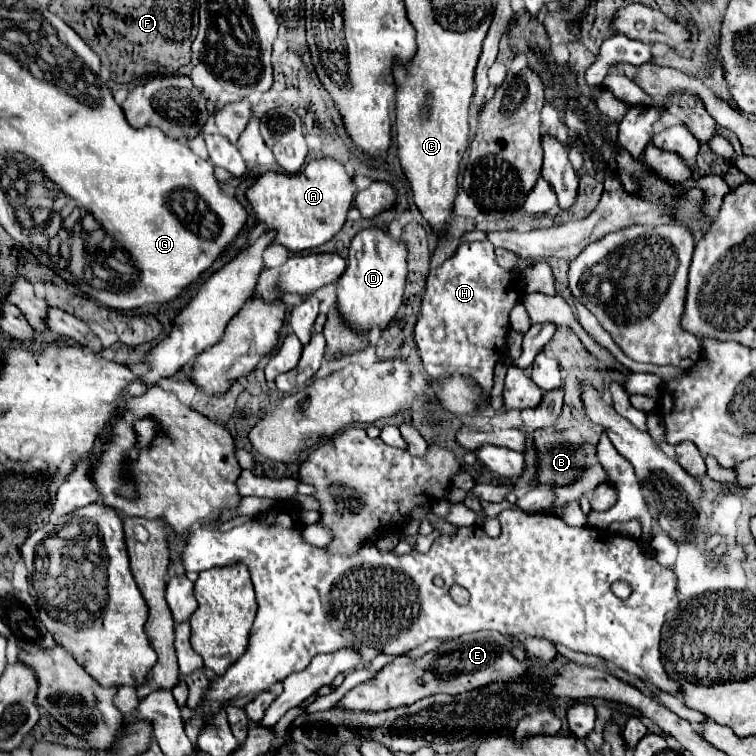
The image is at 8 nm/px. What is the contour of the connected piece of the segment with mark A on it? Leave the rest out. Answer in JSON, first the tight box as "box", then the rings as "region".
{"box":[247,158,355,252],"region":[[[317,158],[311,160],[303,172],[297,174],[287,174],[287,172],[267,172],[261,178],[253,182],[253,186],[247,190],[247,200],[253,206],[253,214],[259,224],[265,226],[265,232],[275,232],[273,244],[281,244],[291,252],[301,252],[309,250],[315,246],[321,246],[329,242],[345,224],[345,216],[349,206],[353,204],[355,196],[355,186],[351,176],[345,172],[345,166],[339,164],[337,160],[331,158]]]}

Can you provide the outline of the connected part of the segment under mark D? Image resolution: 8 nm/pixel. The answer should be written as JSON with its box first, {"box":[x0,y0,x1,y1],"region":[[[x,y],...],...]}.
{"box":[337,226,407,330],"region":[[[377,226],[365,228],[351,240],[347,268],[341,276],[341,280],[337,282],[339,312],[343,314],[345,322],[357,330],[371,330],[373,326],[385,328],[403,302],[405,280],[407,280],[407,246],[405,246],[405,242],[399,238],[391,238],[387,234],[387,230],[383,230],[383,228],[377,228]]]}

